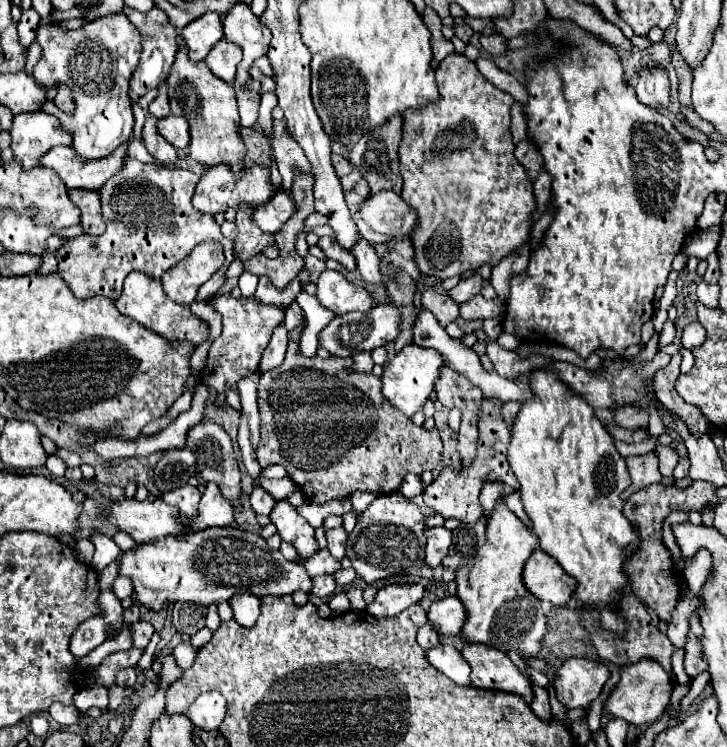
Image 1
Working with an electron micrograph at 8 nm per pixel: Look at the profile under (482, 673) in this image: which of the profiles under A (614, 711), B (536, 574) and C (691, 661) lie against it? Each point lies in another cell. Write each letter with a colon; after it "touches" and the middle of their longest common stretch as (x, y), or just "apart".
A: apart
B: apart
C: apart

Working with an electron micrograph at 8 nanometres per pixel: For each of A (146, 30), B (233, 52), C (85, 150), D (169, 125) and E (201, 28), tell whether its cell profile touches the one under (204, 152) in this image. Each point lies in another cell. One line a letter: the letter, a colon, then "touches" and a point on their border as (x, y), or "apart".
A: touches (171, 64)
B: touches (215, 74)
C: apart
D: touches (188, 127)
E: touches (187, 55)

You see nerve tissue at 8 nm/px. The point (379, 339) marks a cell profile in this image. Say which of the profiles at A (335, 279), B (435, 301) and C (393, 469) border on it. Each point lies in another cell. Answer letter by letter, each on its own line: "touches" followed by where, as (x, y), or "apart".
A: touches (355, 310)
B: apart
C: touches (341, 356)

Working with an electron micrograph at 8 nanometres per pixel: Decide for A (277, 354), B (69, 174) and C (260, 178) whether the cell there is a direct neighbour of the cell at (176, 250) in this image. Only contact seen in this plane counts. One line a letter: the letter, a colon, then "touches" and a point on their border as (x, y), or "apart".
A: apart
B: touches (113, 174)
C: touches (193, 206)

